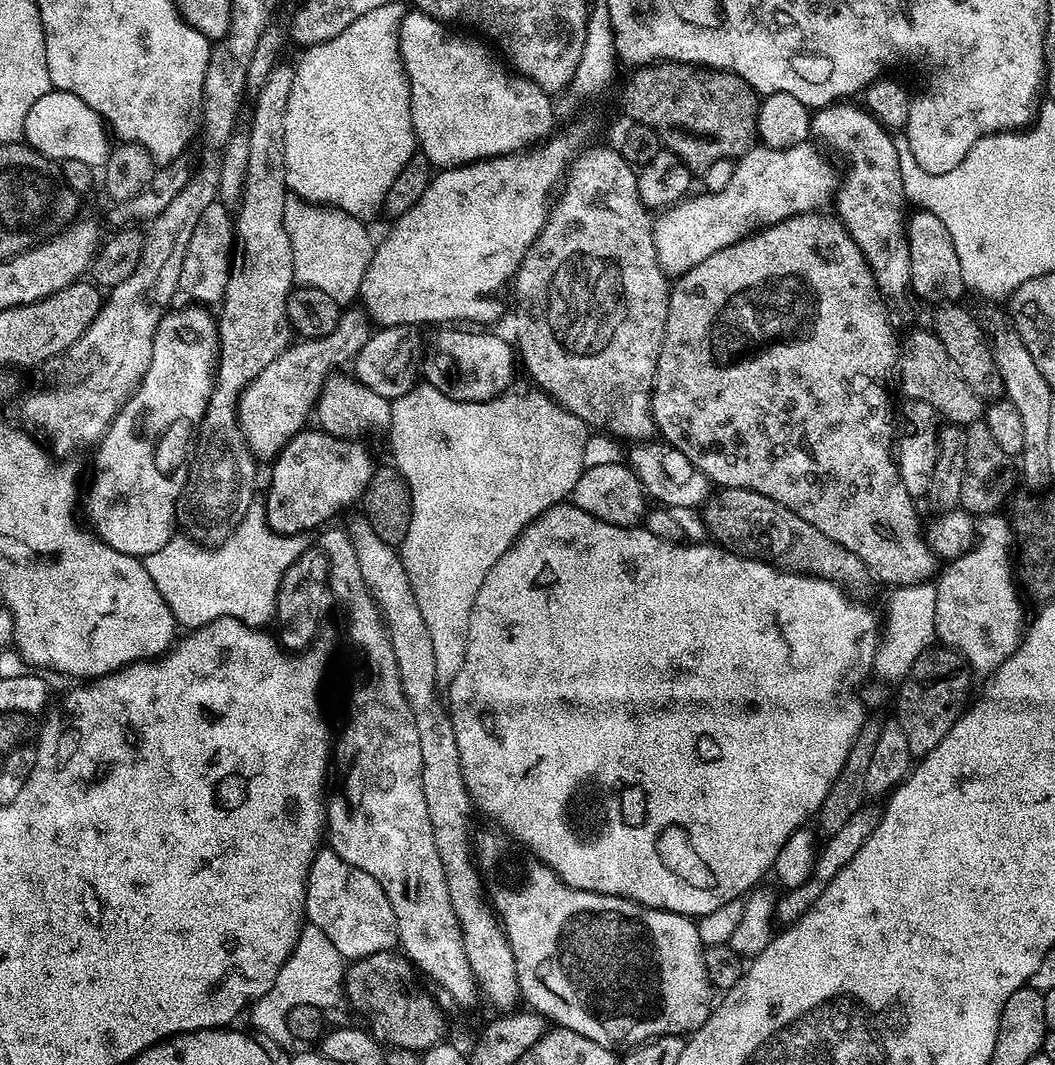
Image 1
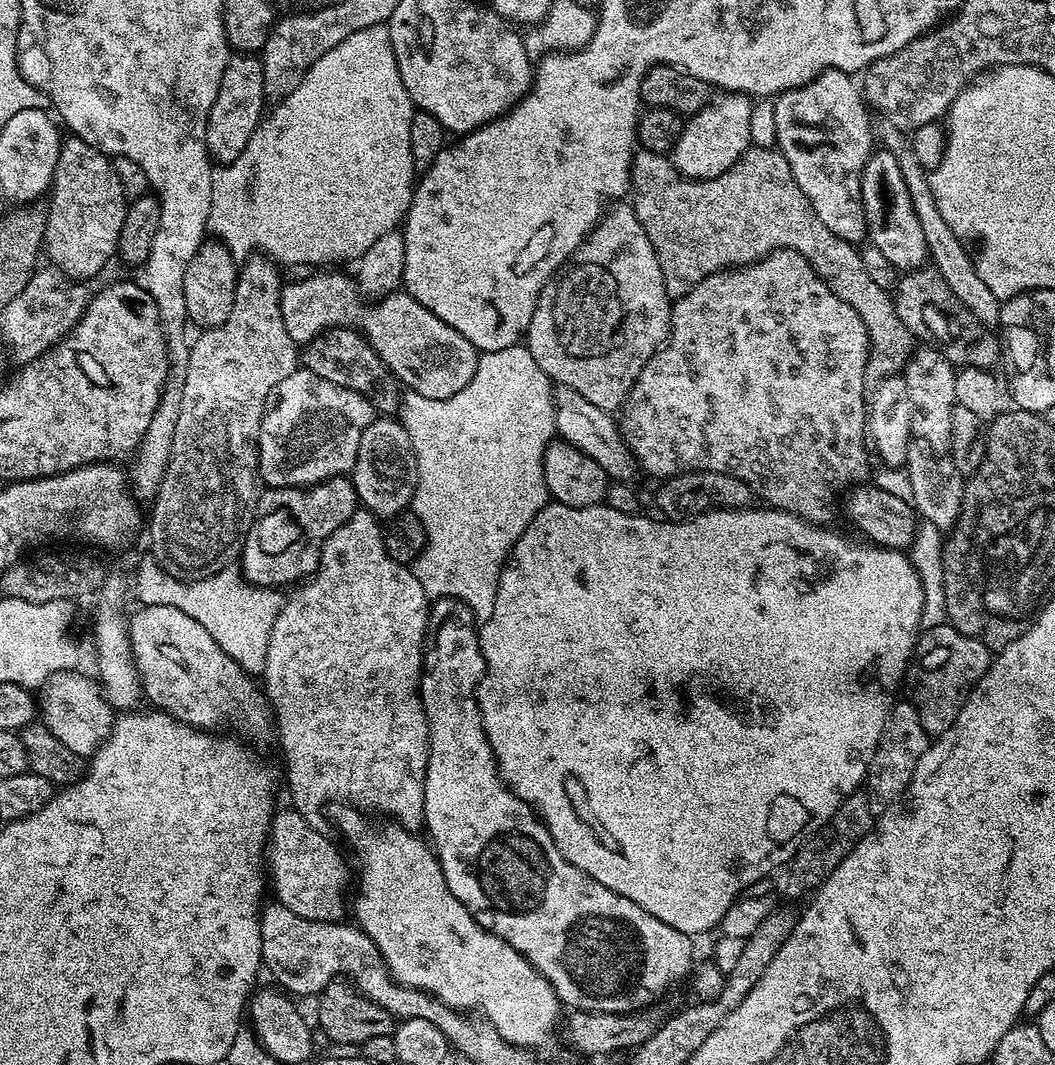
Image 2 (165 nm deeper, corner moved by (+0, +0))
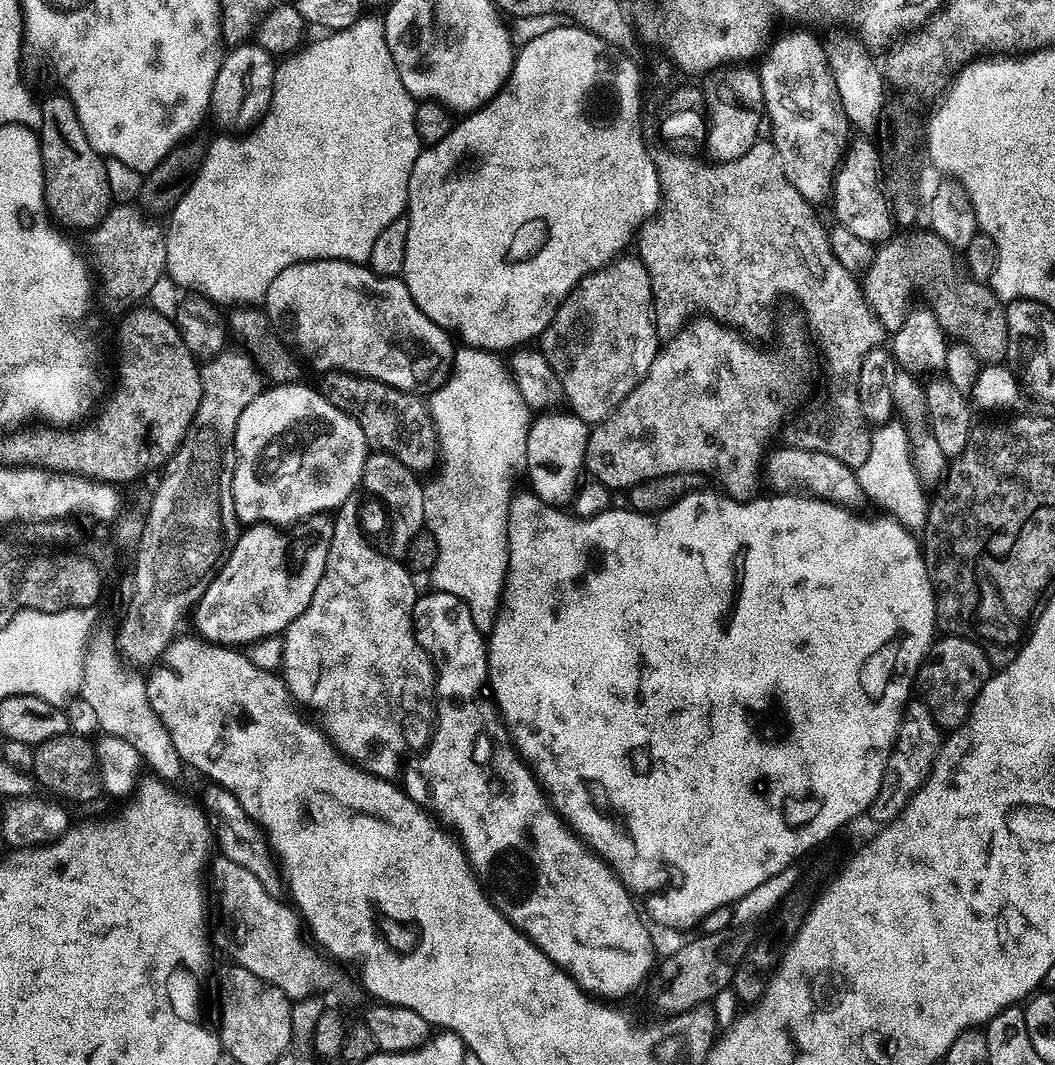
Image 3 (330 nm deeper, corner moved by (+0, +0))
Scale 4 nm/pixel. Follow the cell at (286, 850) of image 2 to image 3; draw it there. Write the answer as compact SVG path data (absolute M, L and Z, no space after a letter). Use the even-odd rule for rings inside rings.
M208 782L205 785L200 802L204 810L210 813L210 826L219 855L246 868L262 882L268 894L279 897L282 892L282 878L259 825L249 818L238 800L220 784Z

